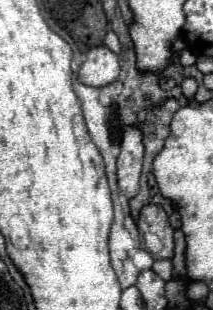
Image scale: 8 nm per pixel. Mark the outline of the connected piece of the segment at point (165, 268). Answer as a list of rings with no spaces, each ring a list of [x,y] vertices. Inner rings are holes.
[[[155,260],[153,272],[159,274],[165,282],[173,280],[173,264],[171,264],[171,260]]]

